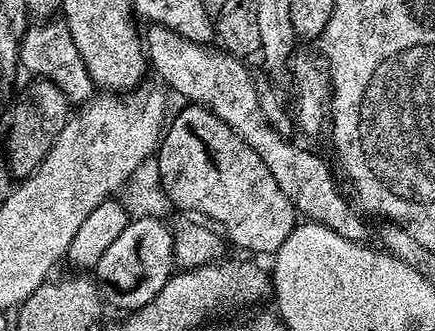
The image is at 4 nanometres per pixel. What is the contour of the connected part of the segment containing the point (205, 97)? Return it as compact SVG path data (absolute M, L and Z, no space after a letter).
M149 25L143 31L142 41L146 57L153 71L160 73L164 82L169 82L189 103L205 106L219 121L230 124L234 132L262 159L264 170L278 184L280 193L286 196L289 207L301 219L317 222L351 242L367 243L368 232L363 222L352 212L347 200L340 195L332 179L333 167L323 162L312 150L295 146L295 141L283 138L262 116L257 93L252 83L252 70L241 59L225 54L223 49L208 50L207 45L189 42L165 26Z

